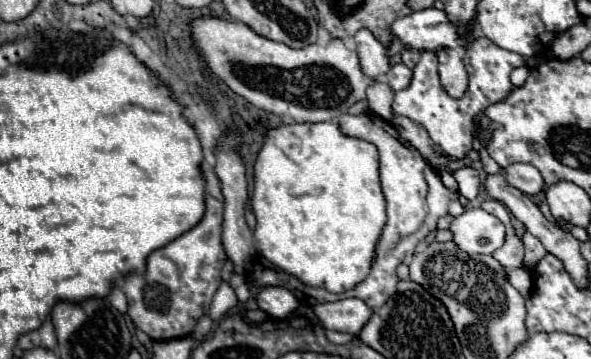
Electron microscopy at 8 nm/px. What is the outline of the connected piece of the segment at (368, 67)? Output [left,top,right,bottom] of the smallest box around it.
[354,28,390,78]

